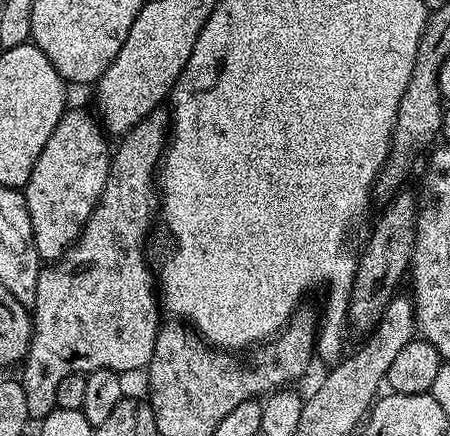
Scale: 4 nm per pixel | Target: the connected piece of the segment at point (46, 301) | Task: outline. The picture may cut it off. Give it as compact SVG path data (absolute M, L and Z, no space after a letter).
M157 108L150 112L141 122L134 124L119 139L120 147L115 147L112 154L112 163L106 176L106 188L90 216L90 220L85 224L84 231L80 234L80 239L65 252L62 258L57 258L55 262L45 265L38 276L38 292L36 293L36 304L34 307L34 317L32 319L32 343L28 345L28 356L22 363L24 375L22 381L26 392L26 408L28 417L32 420L43 420L51 410L57 409L56 397L58 396L58 384L66 376L71 374L83 374L85 376L94 370L124 370L143 371L149 360L154 356L154 344L162 325L162 302L158 297L158 282L154 277L154 270L148 267L148 262L144 259L144 245L148 242L148 233L152 230L152 221L158 218L158 167L163 159L164 151L170 141L170 114L167 109Z

